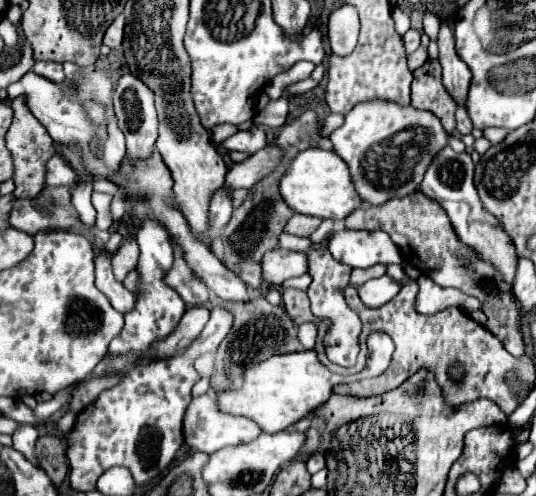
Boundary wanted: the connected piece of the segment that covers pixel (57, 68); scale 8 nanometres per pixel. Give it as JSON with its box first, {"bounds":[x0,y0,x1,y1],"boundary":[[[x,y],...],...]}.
{"bounds":[32,61,64,83],"boundary":[[[39,61],[34,64],[32,70],[38,75],[42,75],[44,79],[52,81],[52,83],[62,83],[62,81],[64,81],[62,63],[54,63],[54,61]]]}

